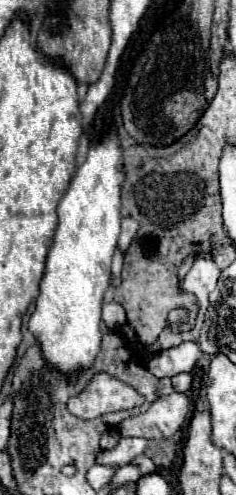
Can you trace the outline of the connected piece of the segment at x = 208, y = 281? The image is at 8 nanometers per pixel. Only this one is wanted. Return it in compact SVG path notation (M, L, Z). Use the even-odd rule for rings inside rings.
M197 259L195 261L195 265L189 269L189 273L183 277L183 281L181 281L181 287L185 289L185 291L191 291L191 293L195 293L197 295L197 299L199 299L199 305L201 305L201 313L205 313L207 311L207 307L209 307L209 301L207 301L207 297L209 297L209 293L215 289L215 285L217 285L217 279L219 279L219 267L215 265L215 261L211 261L211 259Z

